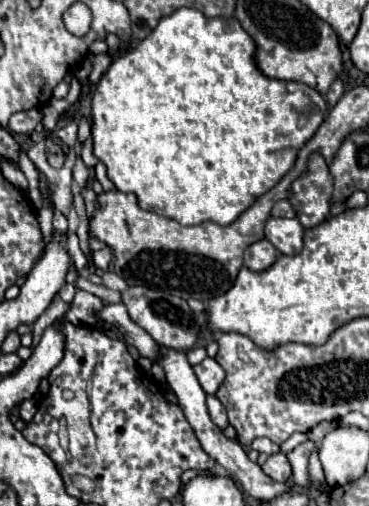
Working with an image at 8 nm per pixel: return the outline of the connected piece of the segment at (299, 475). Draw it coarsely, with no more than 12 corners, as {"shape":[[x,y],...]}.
{"shape":[[304,441],[288,453],[292,481],[308,487],[308,457],[314,441]]}

